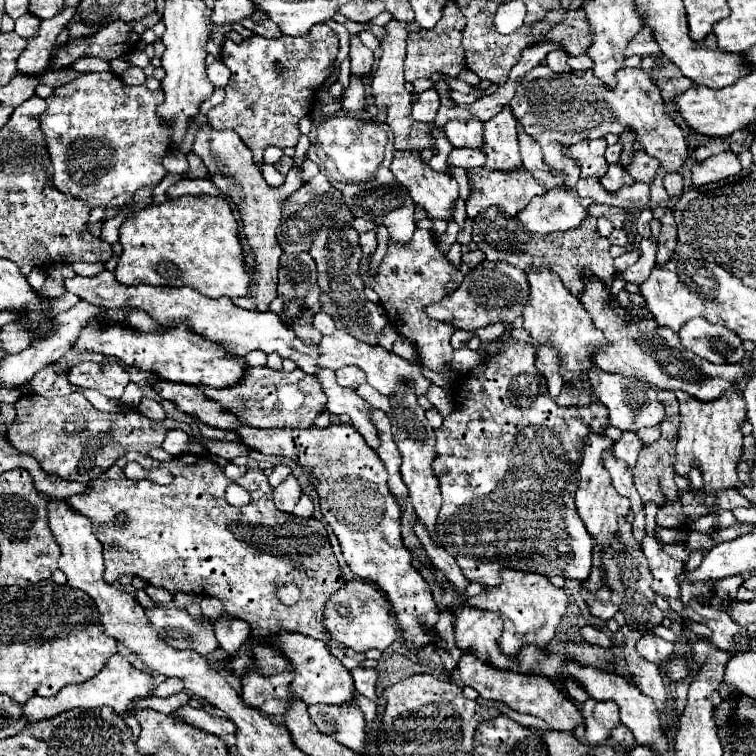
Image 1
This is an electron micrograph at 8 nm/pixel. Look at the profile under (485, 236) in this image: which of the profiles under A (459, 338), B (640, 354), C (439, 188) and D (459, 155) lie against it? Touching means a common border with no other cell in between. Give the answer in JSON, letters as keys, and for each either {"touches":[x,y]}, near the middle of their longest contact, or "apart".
{"A":"apart","B":{"touches":[592,274]},"C":"apart","D":"apart"}

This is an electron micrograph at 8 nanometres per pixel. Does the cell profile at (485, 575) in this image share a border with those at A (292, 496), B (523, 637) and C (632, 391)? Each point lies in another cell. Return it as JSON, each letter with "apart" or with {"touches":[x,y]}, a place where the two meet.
{"A":"apart","B":{"touches":[517,569]},"C":{"touches":[607,410]}}

